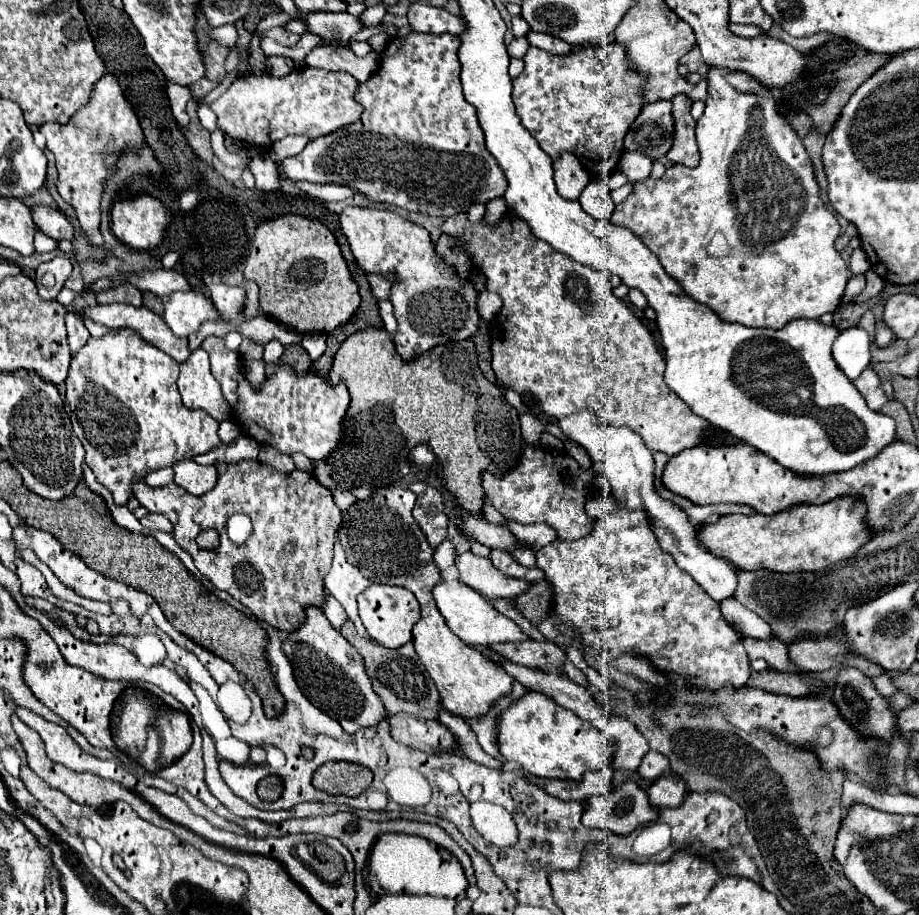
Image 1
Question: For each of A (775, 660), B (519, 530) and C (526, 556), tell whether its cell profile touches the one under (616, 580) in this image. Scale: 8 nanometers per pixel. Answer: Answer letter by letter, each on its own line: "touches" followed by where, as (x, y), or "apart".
A: touches (745, 650)
B: touches (546, 544)
C: touches (535, 557)

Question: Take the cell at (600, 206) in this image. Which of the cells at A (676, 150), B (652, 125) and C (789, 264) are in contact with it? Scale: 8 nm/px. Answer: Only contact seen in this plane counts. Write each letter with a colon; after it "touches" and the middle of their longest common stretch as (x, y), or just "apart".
A: apart
B: apart
C: touches (612, 212)

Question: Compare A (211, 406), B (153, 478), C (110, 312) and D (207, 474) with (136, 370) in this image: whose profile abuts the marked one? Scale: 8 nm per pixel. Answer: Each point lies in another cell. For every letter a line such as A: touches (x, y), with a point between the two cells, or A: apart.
A: touches (186, 405)
B: touches (155, 470)
C: touches (149, 343)
D: touches (181, 460)

